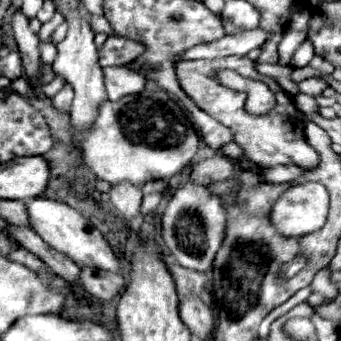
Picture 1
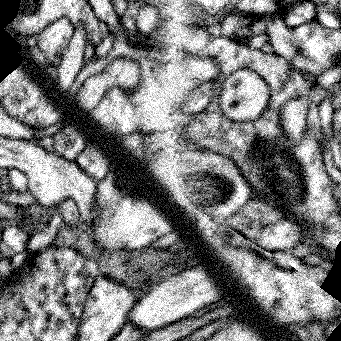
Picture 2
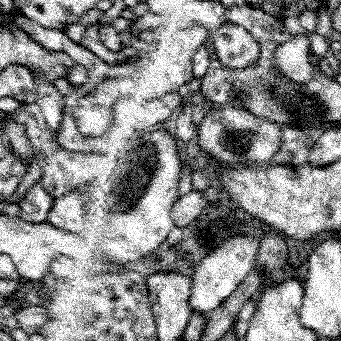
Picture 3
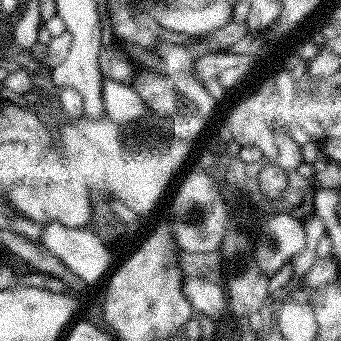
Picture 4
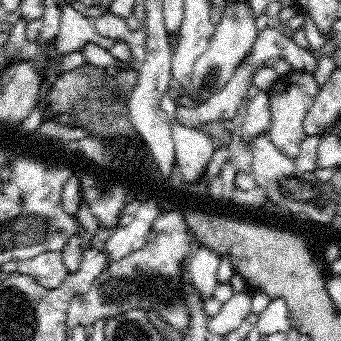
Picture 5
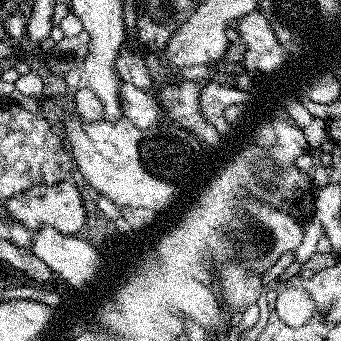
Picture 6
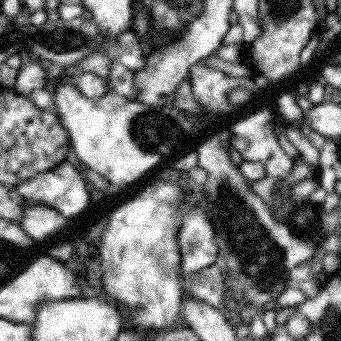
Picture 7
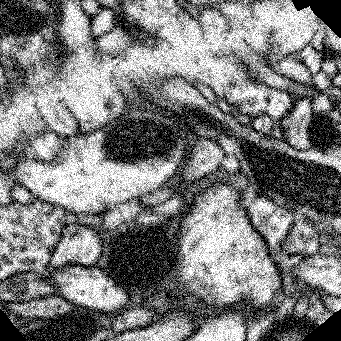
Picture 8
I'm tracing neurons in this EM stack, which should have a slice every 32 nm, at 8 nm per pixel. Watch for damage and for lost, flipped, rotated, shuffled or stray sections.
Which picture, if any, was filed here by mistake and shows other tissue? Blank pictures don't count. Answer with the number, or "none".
5

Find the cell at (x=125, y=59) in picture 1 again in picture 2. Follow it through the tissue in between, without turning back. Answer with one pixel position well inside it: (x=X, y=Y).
(x=70, y=141)

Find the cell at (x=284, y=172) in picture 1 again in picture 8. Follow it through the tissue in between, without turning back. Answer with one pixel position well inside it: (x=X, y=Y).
(x=265, y=124)

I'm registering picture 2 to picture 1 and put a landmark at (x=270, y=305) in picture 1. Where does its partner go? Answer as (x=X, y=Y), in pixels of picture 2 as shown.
(x=317, y=152)

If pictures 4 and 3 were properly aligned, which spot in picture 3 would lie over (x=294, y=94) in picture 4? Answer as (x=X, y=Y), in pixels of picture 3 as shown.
(x=145, y=14)

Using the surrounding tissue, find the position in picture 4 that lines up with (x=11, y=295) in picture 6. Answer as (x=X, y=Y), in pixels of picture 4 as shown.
(x=18, y=282)

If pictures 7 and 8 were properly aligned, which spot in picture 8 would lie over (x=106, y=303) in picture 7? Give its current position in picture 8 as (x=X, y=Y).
(x=218, y=319)

